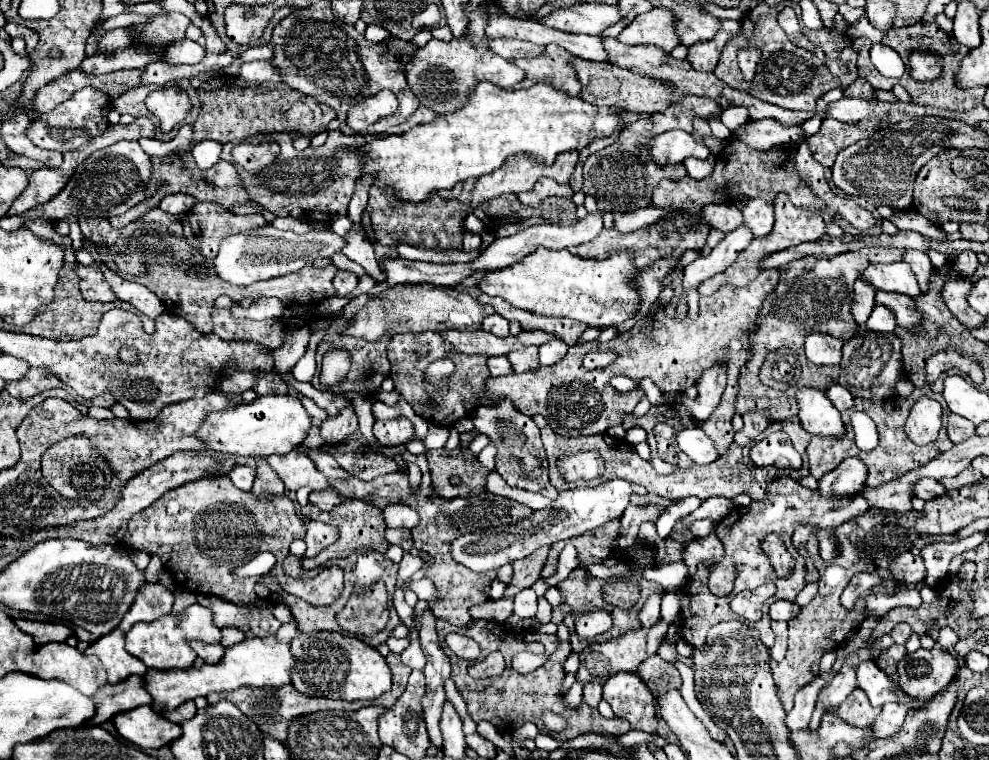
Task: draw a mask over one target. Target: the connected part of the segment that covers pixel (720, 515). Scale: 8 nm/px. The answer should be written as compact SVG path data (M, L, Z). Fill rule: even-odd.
M711 496L707 500L703 500L703 504L691 512L689 516L682 518L685 524L694 520L701 520L701 518L711 518L713 522L721 522L733 508L733 502L723 498L723 496Z

